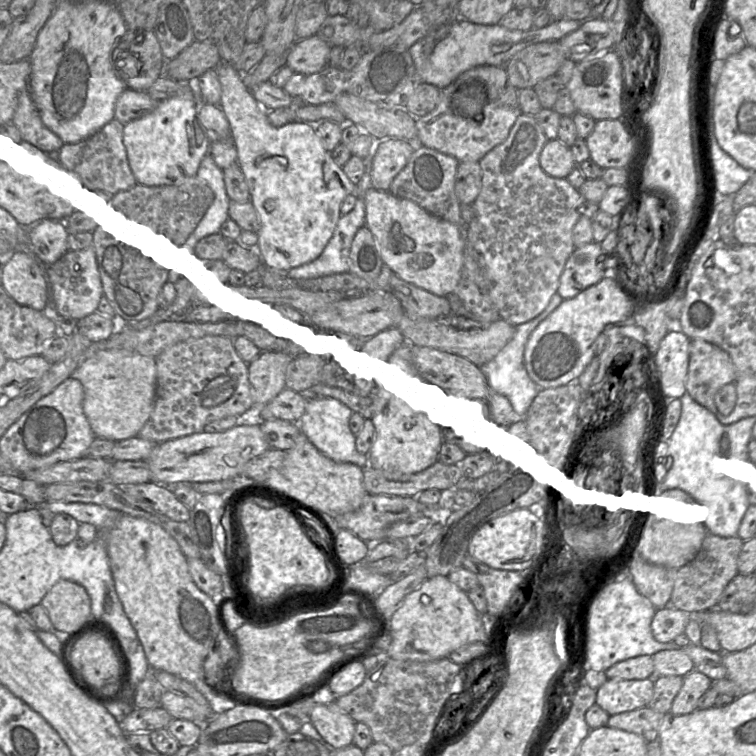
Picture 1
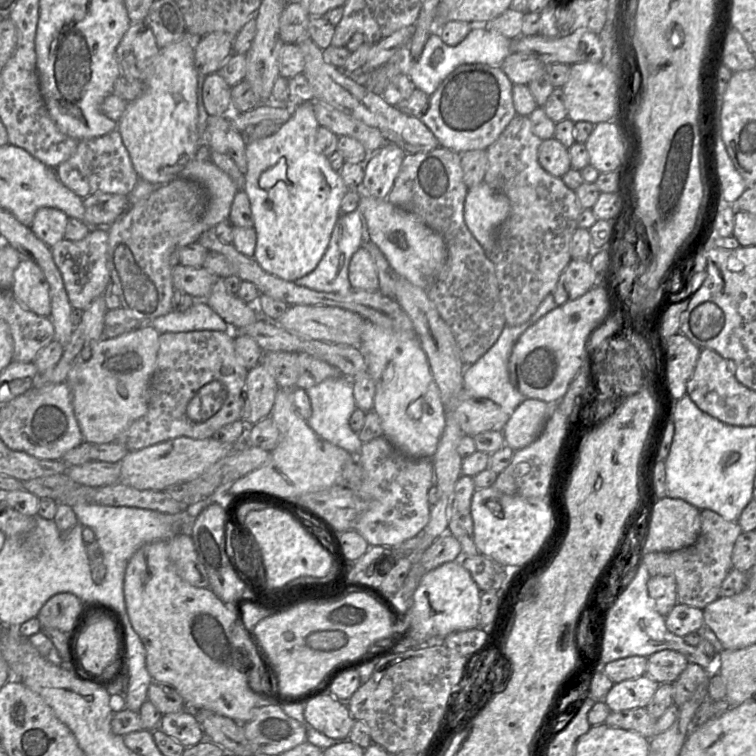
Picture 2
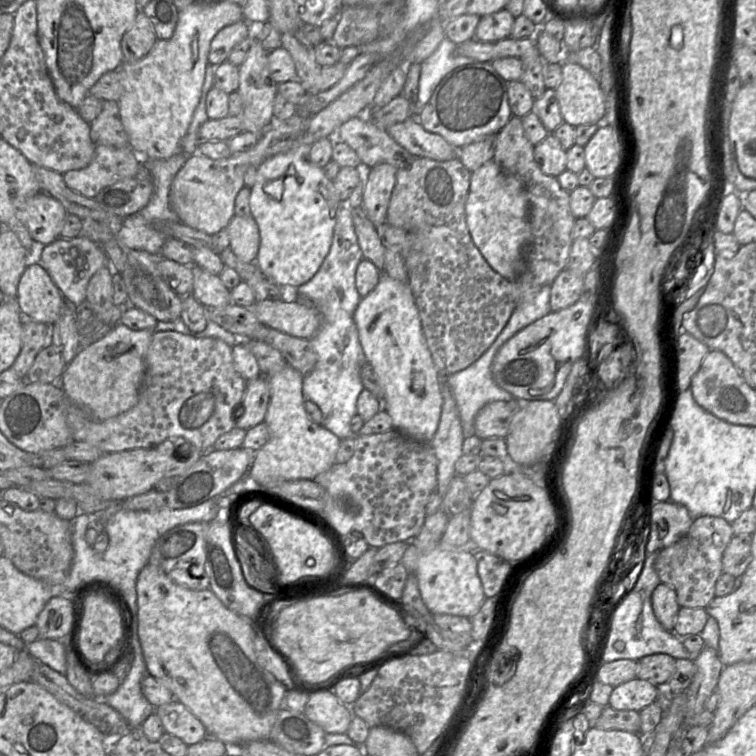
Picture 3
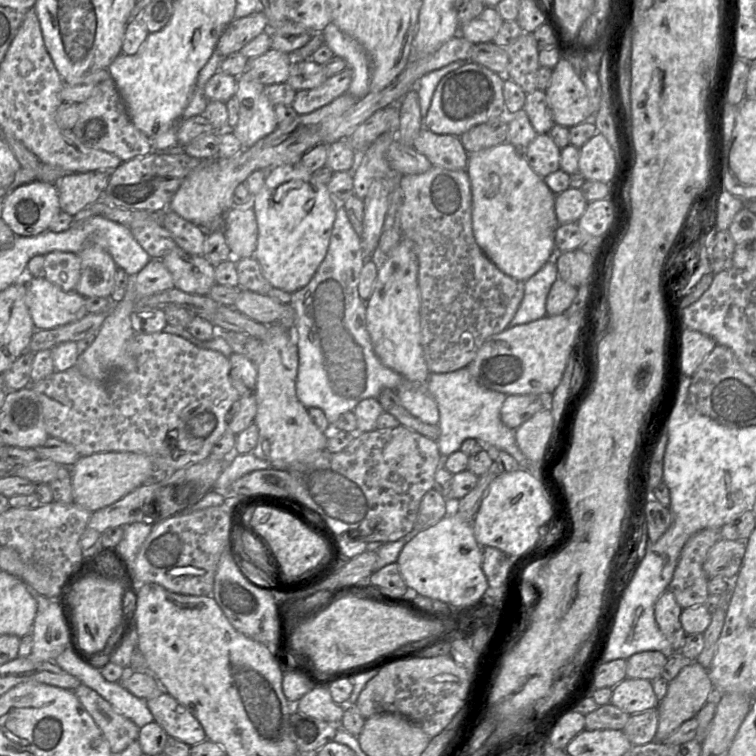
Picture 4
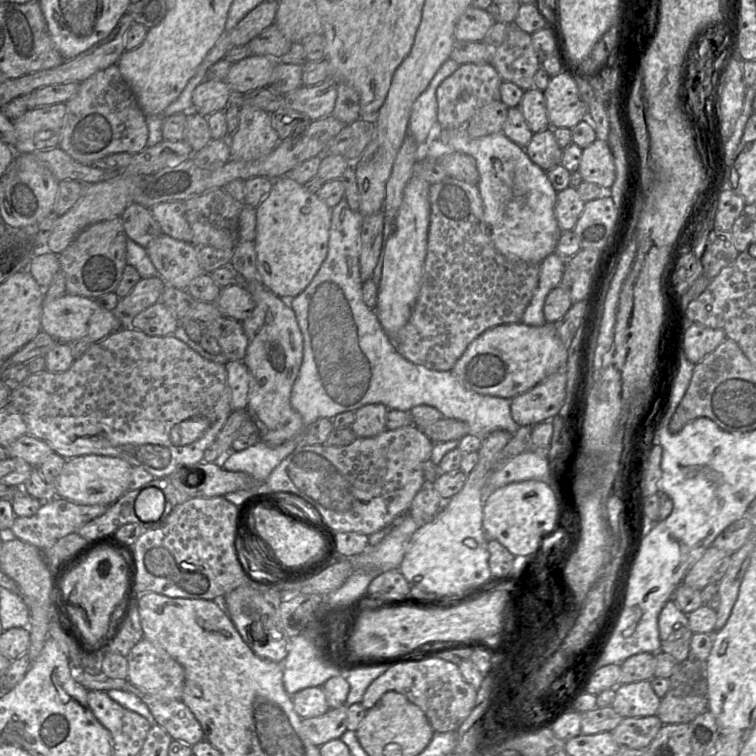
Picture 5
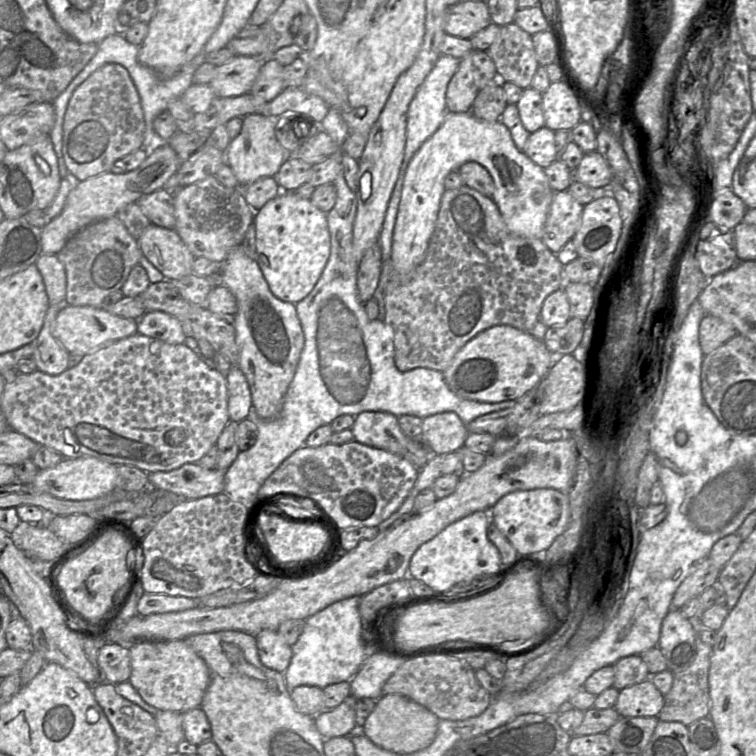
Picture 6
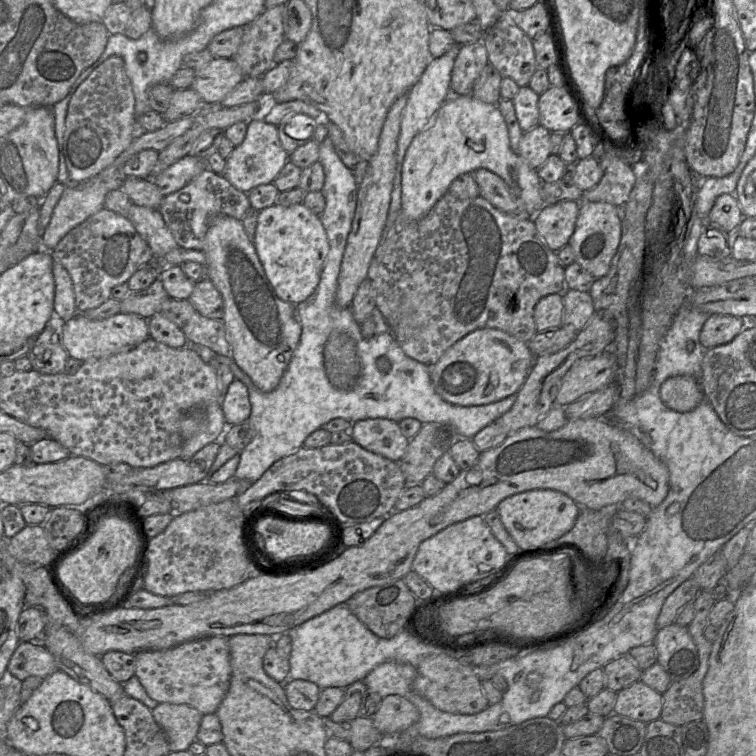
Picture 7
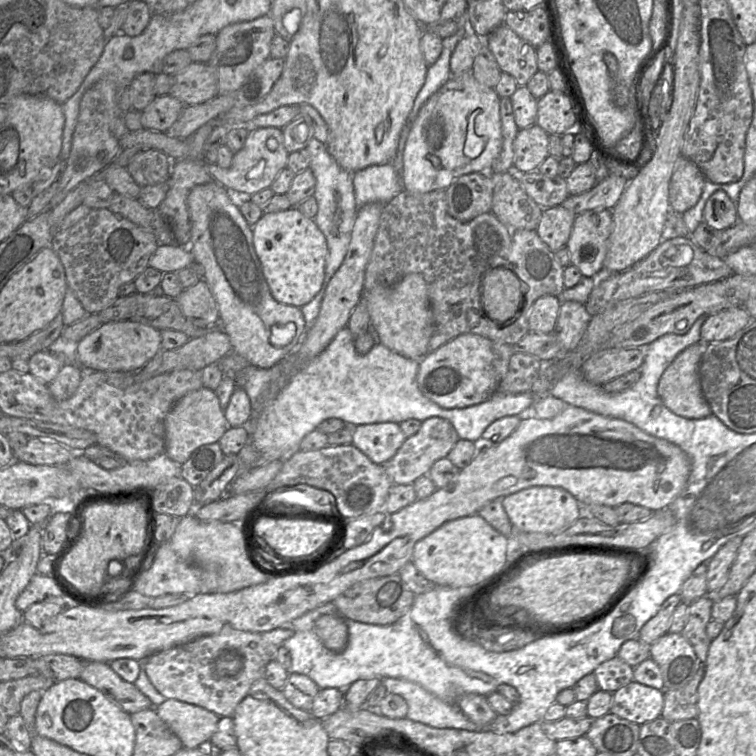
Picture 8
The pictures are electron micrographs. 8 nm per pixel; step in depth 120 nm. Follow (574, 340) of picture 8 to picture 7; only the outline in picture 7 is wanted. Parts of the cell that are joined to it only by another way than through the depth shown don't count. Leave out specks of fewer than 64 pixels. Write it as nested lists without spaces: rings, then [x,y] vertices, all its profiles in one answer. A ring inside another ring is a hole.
[[[570,289],[560,293],[564,301],[563,325],[581,331],[595,314],[592,296],[588,291]]]

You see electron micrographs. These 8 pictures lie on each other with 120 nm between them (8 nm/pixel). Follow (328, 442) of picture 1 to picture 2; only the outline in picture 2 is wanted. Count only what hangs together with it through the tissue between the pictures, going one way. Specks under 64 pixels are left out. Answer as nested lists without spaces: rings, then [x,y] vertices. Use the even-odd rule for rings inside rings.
[[[343,375],[338,378],[328,378],[306,391],[312,410],[307,423],[313,431],[322,439],[350,452],[350,454],[359,454],[363,443],[359,439],[358,433],[353,431],[349,425],[349,419],[357,407],[353,395],[353,378]]]

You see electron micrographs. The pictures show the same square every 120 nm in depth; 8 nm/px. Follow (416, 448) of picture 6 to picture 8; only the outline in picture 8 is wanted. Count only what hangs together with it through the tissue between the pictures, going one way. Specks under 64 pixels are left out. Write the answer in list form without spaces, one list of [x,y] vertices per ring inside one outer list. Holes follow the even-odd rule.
[[[380,422],[352,428],[352,444],[376,464],[390,460],[407,438],[398,423]]]

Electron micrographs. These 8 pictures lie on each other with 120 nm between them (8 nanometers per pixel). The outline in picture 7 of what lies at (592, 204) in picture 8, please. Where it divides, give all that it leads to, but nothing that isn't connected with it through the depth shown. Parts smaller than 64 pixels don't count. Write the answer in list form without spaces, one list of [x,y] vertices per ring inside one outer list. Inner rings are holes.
[[[605,152],[600,167],[600,181],[593,188],[583,191],[582,202],[607,202],[622,207],[636,182],[632,166],[618,156]]]

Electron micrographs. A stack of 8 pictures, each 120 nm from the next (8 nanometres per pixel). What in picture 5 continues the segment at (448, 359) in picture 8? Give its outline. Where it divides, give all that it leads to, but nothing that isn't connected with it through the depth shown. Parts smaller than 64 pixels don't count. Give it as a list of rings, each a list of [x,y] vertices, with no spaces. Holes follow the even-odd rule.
[[[519,322],[486,330],[468,346],[451,371],[469,390],[513,399],[564,369],[567,362],[568,348],[558,336],[555,324],[529,326]]]

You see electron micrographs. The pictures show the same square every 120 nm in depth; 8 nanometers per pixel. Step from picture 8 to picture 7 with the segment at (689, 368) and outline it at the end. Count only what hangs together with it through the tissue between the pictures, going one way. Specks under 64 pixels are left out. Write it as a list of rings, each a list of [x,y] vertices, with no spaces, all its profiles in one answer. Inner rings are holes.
[[[674,376],[662,383],[660,398],[671,410],[685,413],[695,409],[705,399],[705,395],[693,377]]]

